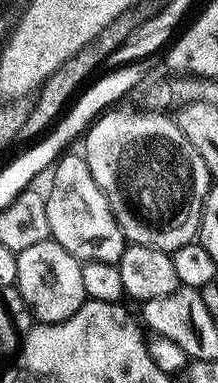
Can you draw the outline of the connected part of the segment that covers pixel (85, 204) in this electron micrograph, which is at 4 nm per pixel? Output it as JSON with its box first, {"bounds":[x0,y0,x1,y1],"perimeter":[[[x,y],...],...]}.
{"bounds":[44,155,126,264],"perimeter":[[[68,155],[56,160],[50,172],[52,185],[46,191],[44,205],[51,239],[58,241],[75,260],[115,264],[126,247],[126,232],[120,228],[117,213],[112,212],[109,193],[99,188],[83,155]]]}

